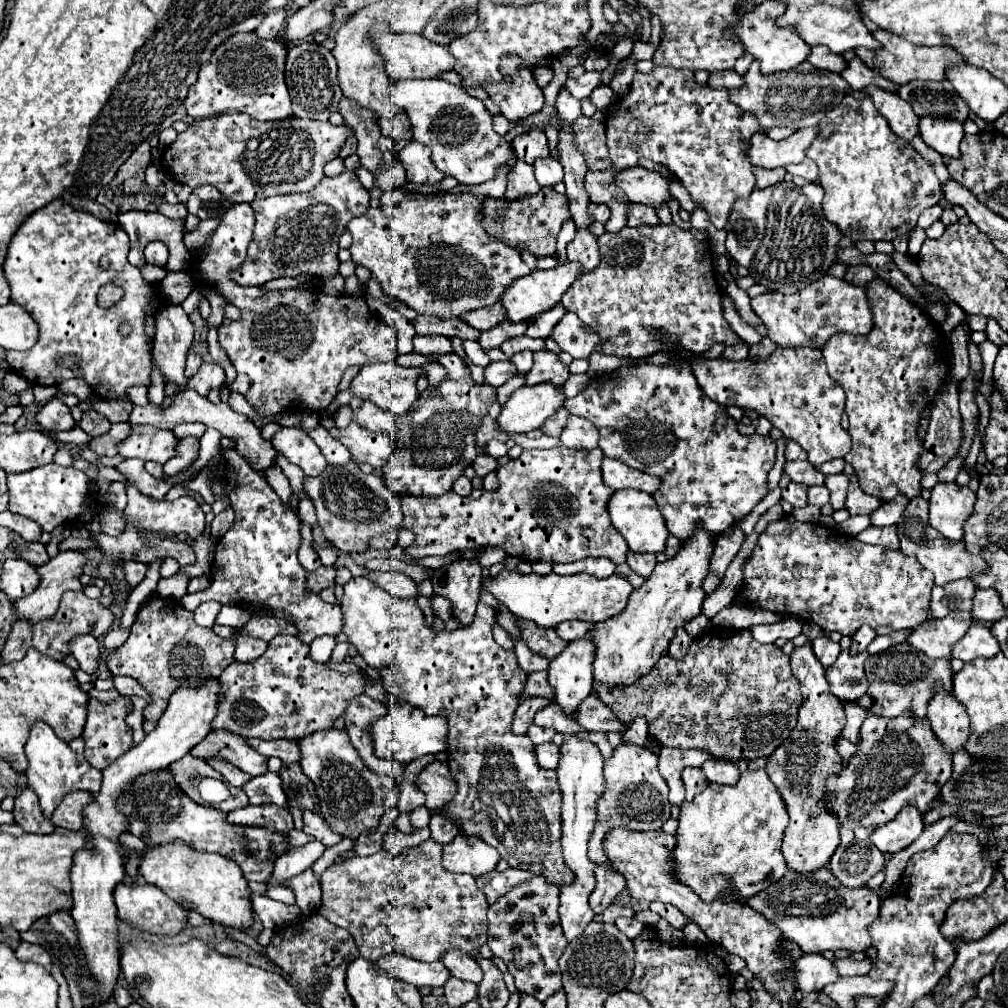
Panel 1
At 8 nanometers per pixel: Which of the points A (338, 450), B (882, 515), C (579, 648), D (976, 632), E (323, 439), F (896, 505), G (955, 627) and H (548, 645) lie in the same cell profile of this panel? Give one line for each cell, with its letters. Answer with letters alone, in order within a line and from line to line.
A E
B F
C
D
G
H

